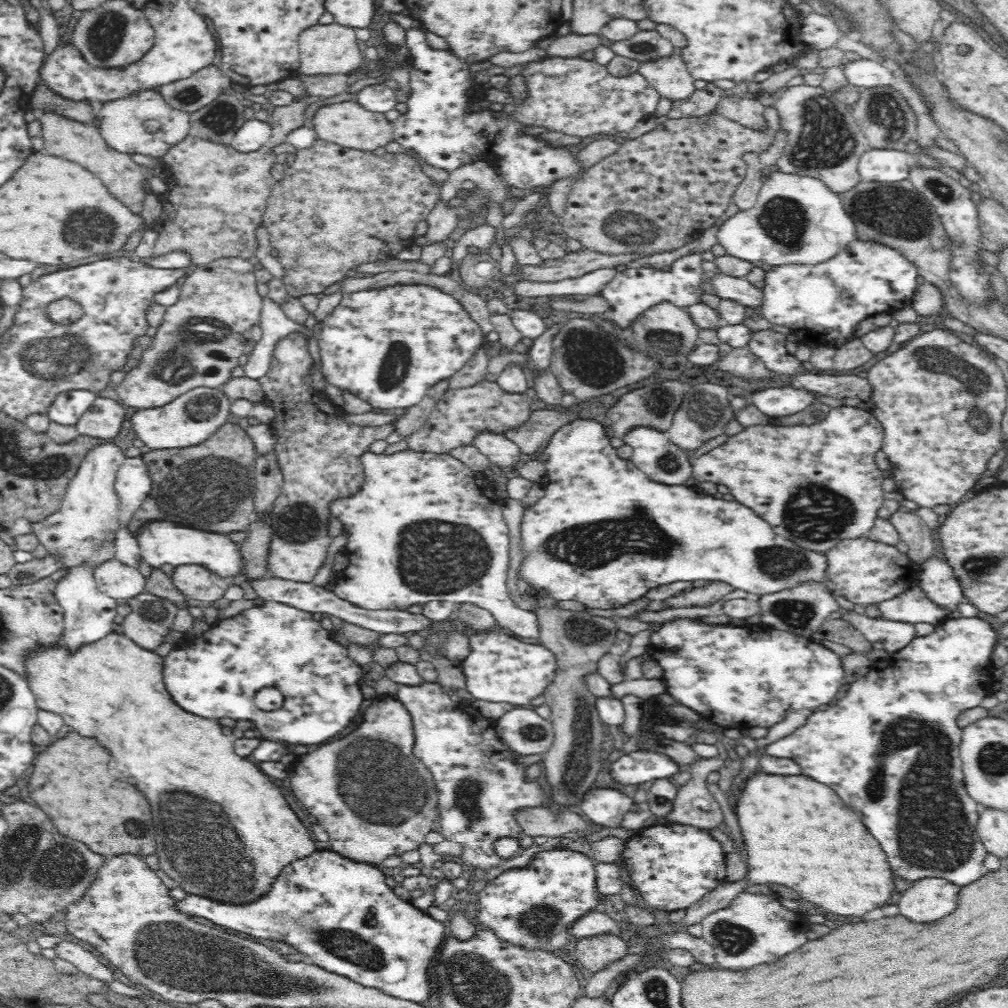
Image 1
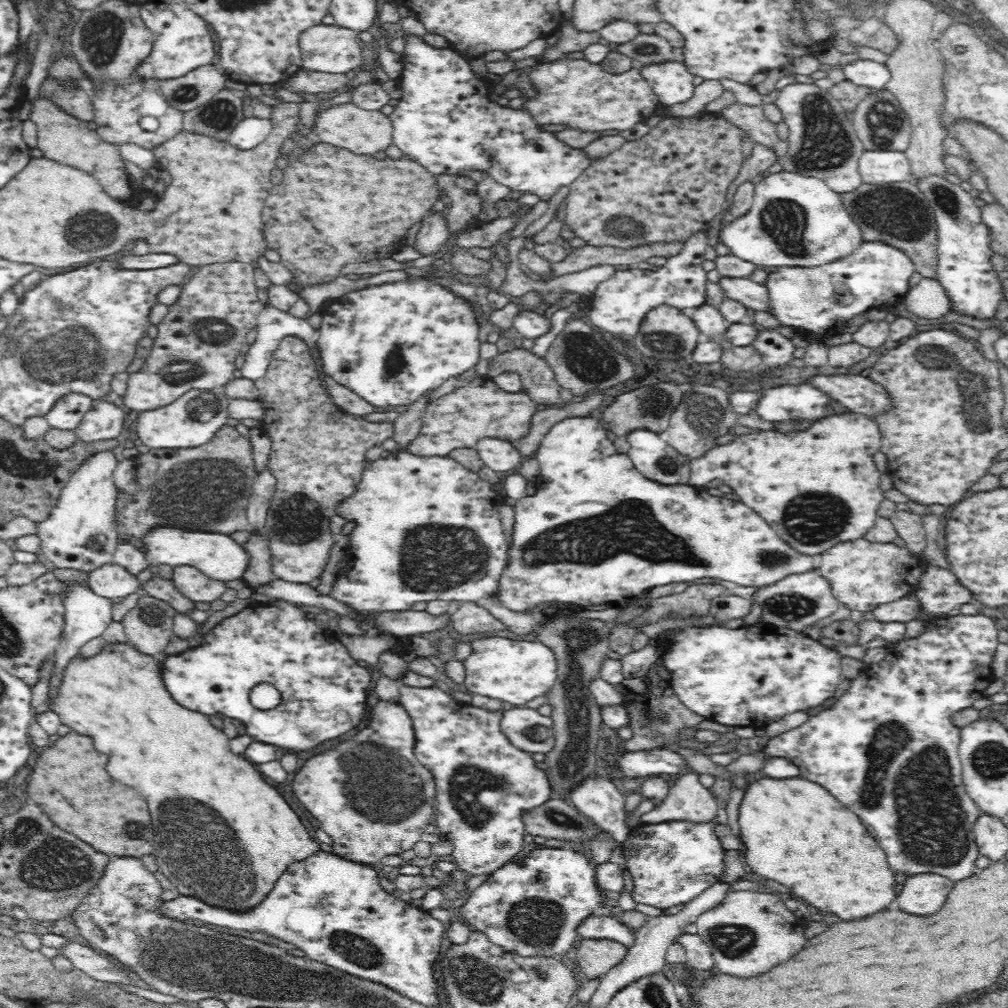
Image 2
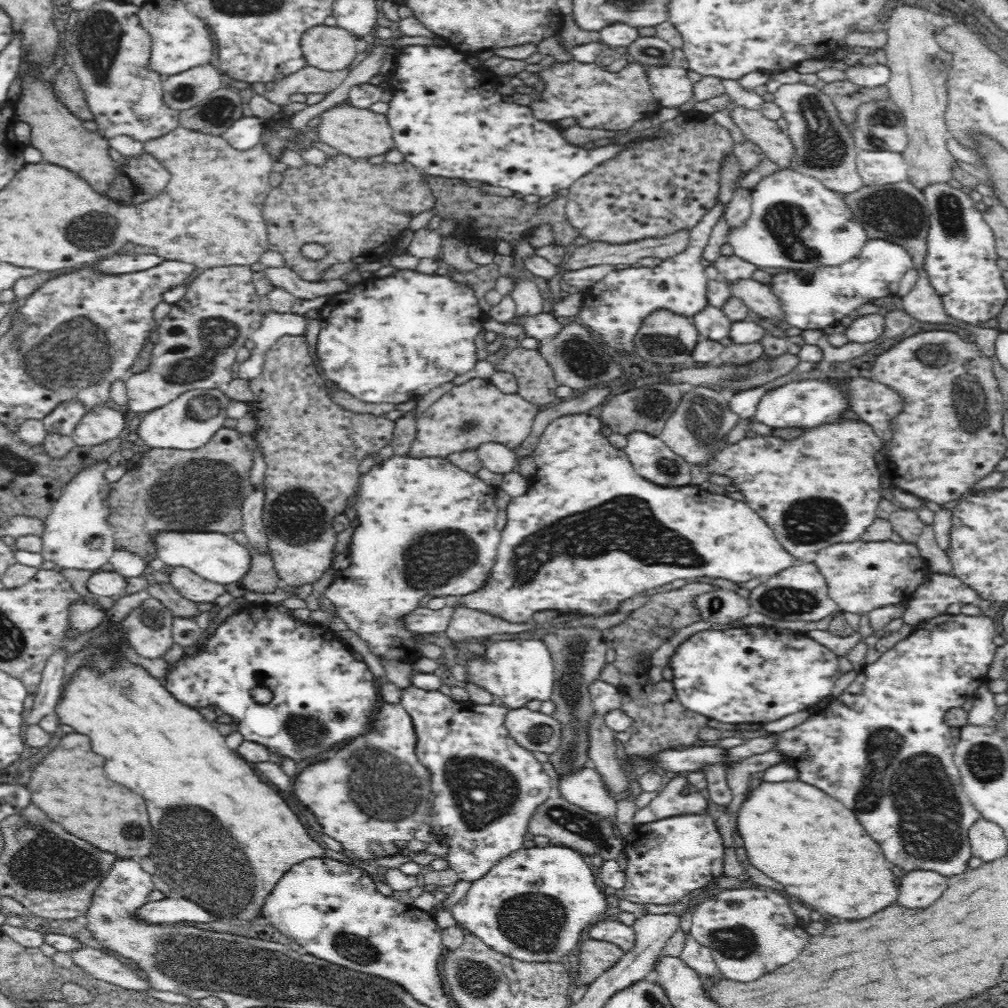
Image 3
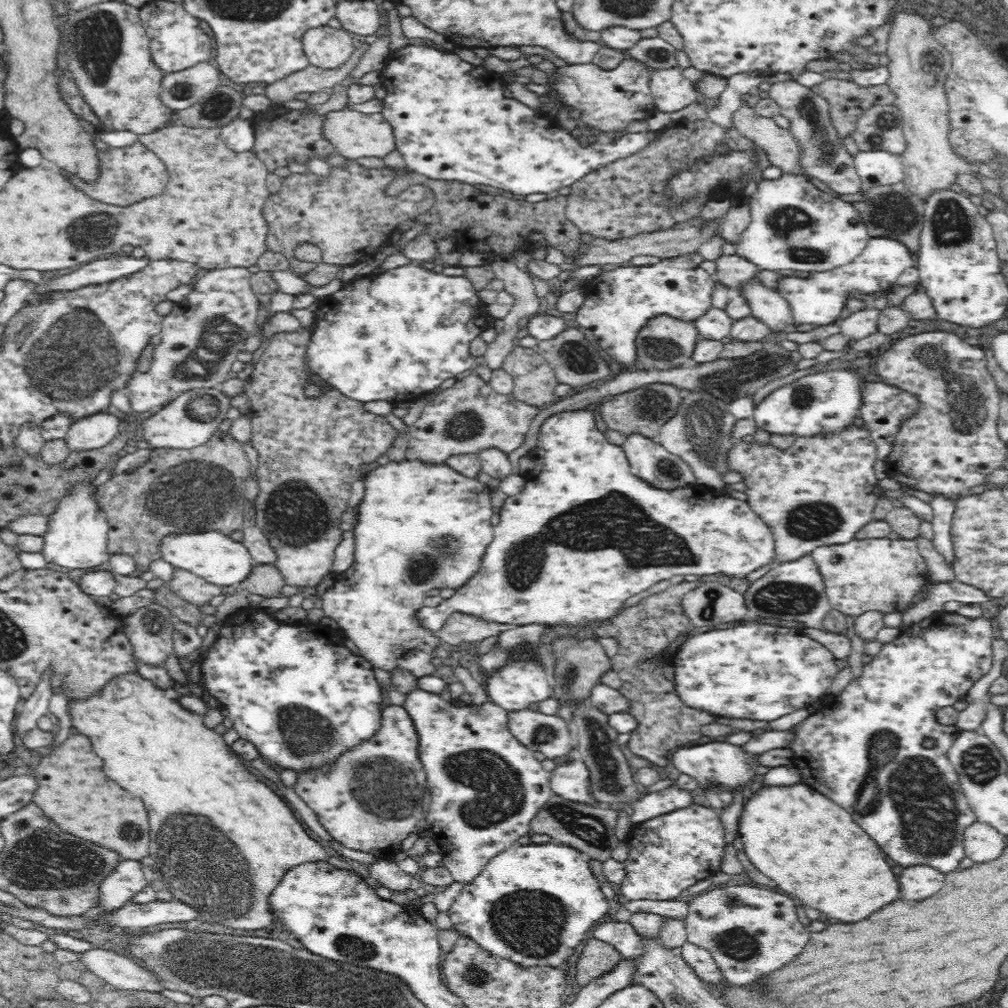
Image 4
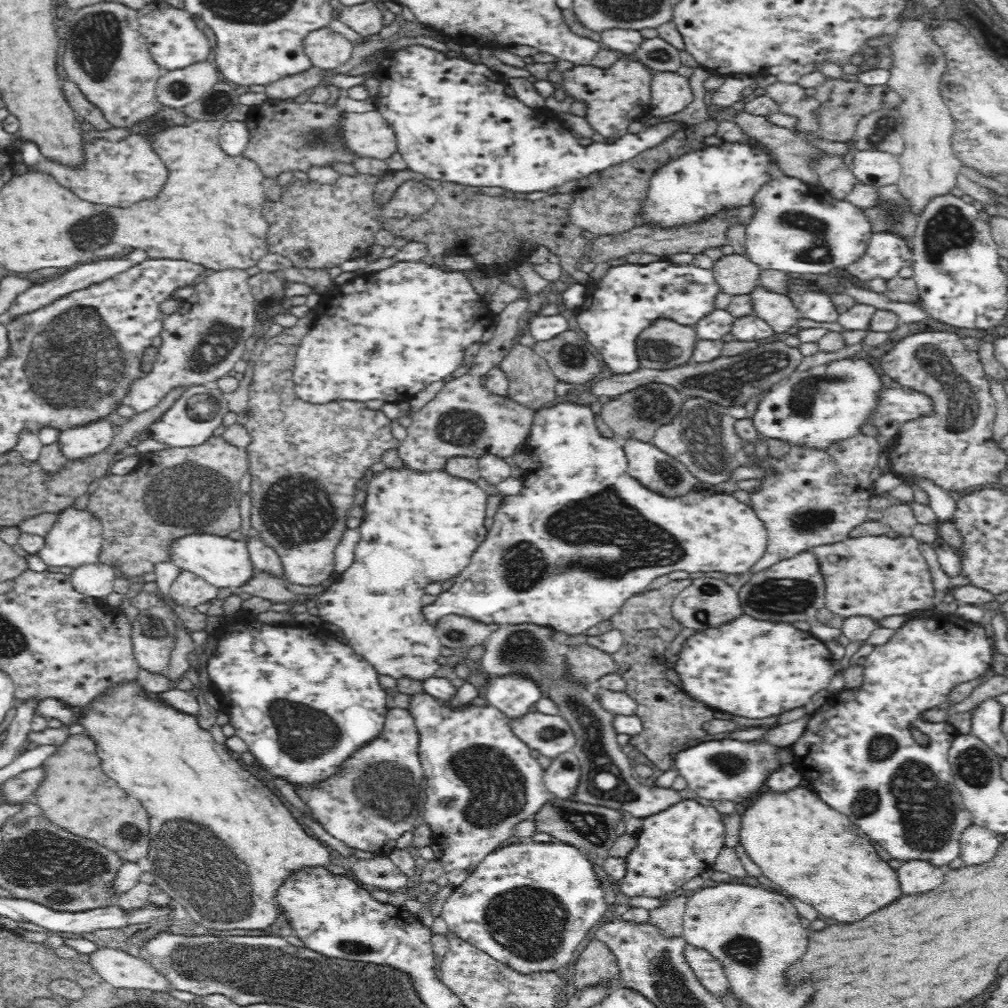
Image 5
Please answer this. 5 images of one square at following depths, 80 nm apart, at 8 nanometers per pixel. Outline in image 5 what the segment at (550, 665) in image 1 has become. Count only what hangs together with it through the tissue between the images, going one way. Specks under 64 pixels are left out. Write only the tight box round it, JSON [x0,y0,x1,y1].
[484,675,540,720]

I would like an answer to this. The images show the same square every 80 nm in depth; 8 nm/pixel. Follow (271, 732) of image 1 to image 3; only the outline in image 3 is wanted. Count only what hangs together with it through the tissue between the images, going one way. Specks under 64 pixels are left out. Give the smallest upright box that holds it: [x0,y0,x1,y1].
[164,604,381,764]

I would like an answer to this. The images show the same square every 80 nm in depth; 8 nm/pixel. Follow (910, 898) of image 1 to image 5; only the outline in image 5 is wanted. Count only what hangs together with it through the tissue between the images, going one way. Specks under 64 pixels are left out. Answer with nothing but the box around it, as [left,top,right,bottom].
[898,860,945,894]

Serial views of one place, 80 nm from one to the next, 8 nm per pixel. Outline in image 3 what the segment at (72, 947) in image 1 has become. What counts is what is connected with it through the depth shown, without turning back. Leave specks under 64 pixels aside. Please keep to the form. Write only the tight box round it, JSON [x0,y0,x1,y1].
[72,946,153,991]

